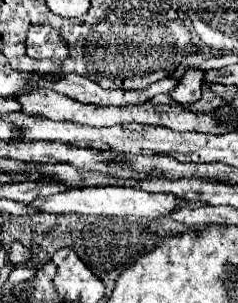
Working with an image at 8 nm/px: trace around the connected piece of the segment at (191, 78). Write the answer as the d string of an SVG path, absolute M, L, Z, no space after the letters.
M189 69L189 71L181 77L177 89L173 89L173 91L169 93L169 97L171 97L175 103L179 103L179 105L197 103L197 101L201 99L201 79L203 79L203 71L199 71L199 69Z

